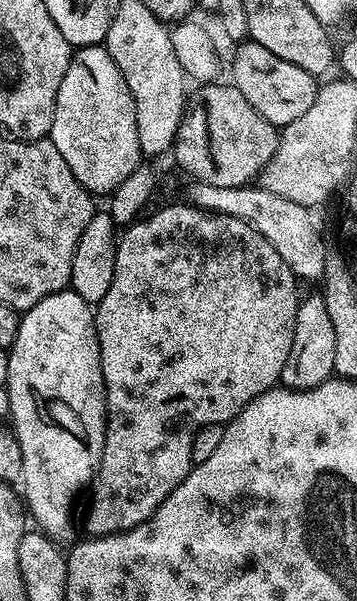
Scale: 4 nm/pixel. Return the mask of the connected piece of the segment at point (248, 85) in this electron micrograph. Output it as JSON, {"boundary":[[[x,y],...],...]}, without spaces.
{"boundary":[[[243,41],[236,47],[239,48],[231,59],[230,82],[266,121],[281,129],[289,125],[289,121],[297,121],[297,117],[301,117],[307,112],[309,105],[313,105],[317,90],[316,76],[301,69],[301,65],[281,61],[281,57],[277,57],[277,53],[269,53],[265,45]]]}

